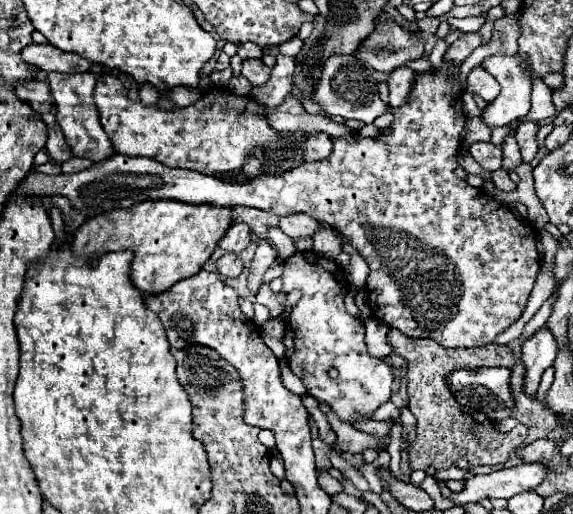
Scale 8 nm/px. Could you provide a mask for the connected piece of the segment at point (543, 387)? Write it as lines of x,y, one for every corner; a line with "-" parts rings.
553,366
549,367
543,374
541,383
539,386
539,389
537,391
537,400
540,401
545,407
546,407
546,402
545,402
545,395
550,389
553,381
554,381
554,374
555,370

